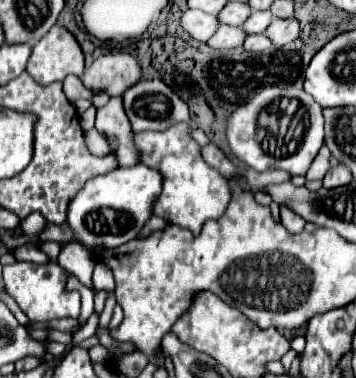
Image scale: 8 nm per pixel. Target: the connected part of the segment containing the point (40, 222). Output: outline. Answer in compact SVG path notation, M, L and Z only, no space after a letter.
M30 213L26 219L22 219L20 221L20 227L22 227L22 231L24 231L24 235L34 235L34 237L38 237L42 231L44 231L44 227L48 225L48 221L44 219L44 215L40 215L40 213Z

